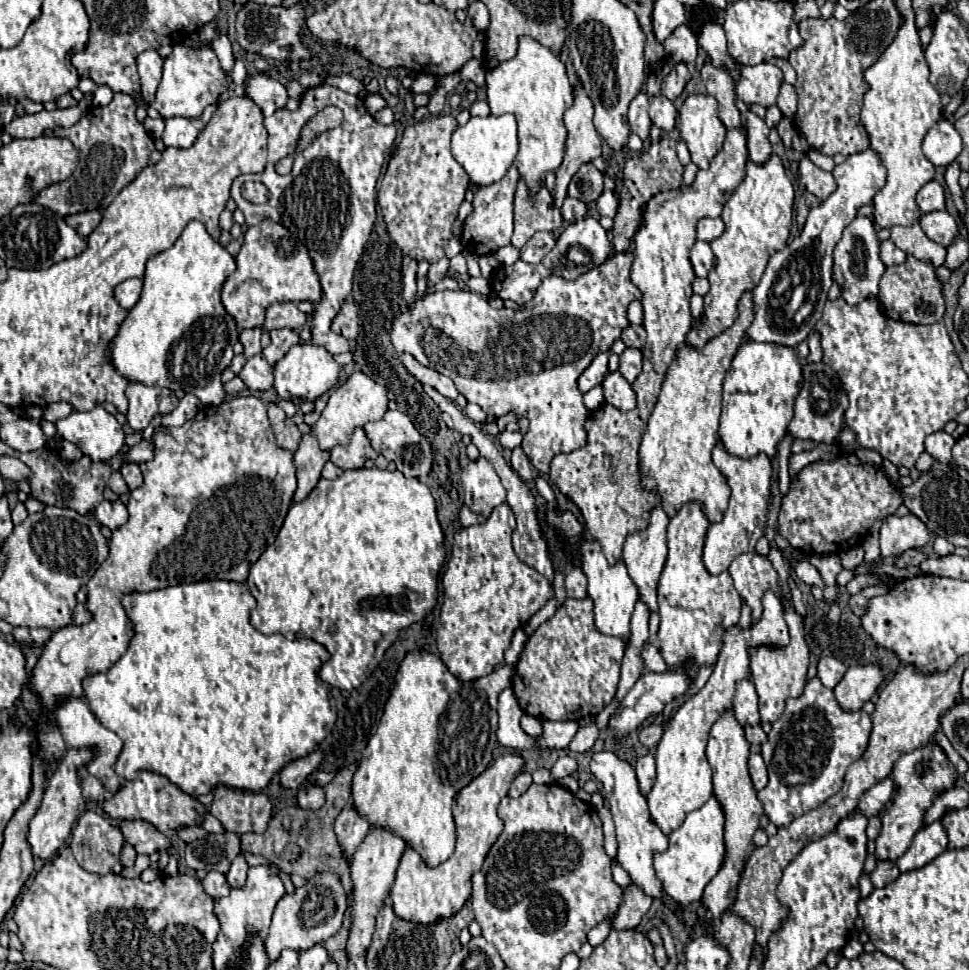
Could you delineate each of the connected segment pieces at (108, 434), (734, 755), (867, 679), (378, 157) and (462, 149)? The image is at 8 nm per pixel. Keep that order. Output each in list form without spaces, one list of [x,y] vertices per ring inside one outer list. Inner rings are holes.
[[[101,405],[91,411],[77,413],[59,419],[55,423],[61,439],[71,441],[91,461],[109,461],[123,447],[123,427]]]
[[[725,711],[721,719],[715,723],[709,735],[707,745],[707,759],[713,769],[713,797],[721,803],[725,813],[725,861],[719,869],[719,873],[709,881],[703,893],[703,907],[705,907],[705,921],[709,927],[715,925],[715,919],[721,919],[721,915],[731,909],[735,901],[735,891],[741,881],[745,859],[753,851],[753,835],[759,829],[759,817],[763,815],[763,805],[757,799],[757,791],[753,789],[749,769],[747,769],[747,757],[749,757],[749,743],[745,739],[745,733],[741,725],[735,721],[731,711]]]
[[[859,665],[847,669],[845,677],[833,689],[835,699],[843,711],[859,711],[865,701],[869,701],[879,683],[885,679],[887,669],[879,665]]]
[[[317,85],[307,89],[297,111],[275,111],[265,119],[265,129],[269,133],[269,163],[263,173],[249,175],[247,179],[261,181],[269,189],[269,201],[265,205],[253,205],[245,201],[239,193],[237,183],[245,183],[245,175],[239,175],[231,185],[231,199],[237,203],[237,209],[243,211],[247,225],[257,225],[261,219],[271,219],[287,227],[307,245],[313,269],[321,283],[321,299],[313,303],[313,325],[311,325],[311,343],[325,347],[331,355],[347,353],[349,341],[331,331],[331,321],[341,309],[341,303],[351,293],[353,271],[367,243],[373,221],[375,221],[375,183],[396,138],[396,128],[391,125],[379,125],[365,109],[363,99],[343,93],[331,85]],[[323,107],[339,107],[343,111],[343,123],[315,139],[307,149],[295,151],[301,127]],[[285,155],[295,155],[293,171],[287,177],[275,173],[275,161]]]
[[[513,115],[471,117],[467,125],[455,129],[451,153],[457,159],[457,163],[467,171],[471,183],[479,187],[491,185],[507,173],[517,155],[517,121],[513,119]]]

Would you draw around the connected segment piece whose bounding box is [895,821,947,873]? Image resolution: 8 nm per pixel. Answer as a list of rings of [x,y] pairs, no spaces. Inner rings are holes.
[[[935,821],[915,833],[909,849],[895,861],[895,865],[899,867],[901,873],[921,869],[923,865],[931,863],[937,855],[941,855],[945,849],[947,849],[945,829],[941,821]]]

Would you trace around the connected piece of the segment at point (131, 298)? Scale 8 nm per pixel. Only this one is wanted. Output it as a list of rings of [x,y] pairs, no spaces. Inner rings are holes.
[[[127,279],[127,281],[119,283],[115,287],[115,299],[117,299],[117,303],[121,307],[125,307],[125,309],[131,309],[137,303],[139,295],[141,295],[141,287],[143,287],[141,279]]]

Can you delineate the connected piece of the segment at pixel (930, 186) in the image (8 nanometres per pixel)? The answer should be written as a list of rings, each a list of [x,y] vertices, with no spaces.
[[[929,181],[921,191],[917,193],[917,205],[923,213],[929,211],[945,211],[945,191],[943,185],[937,181]]]

